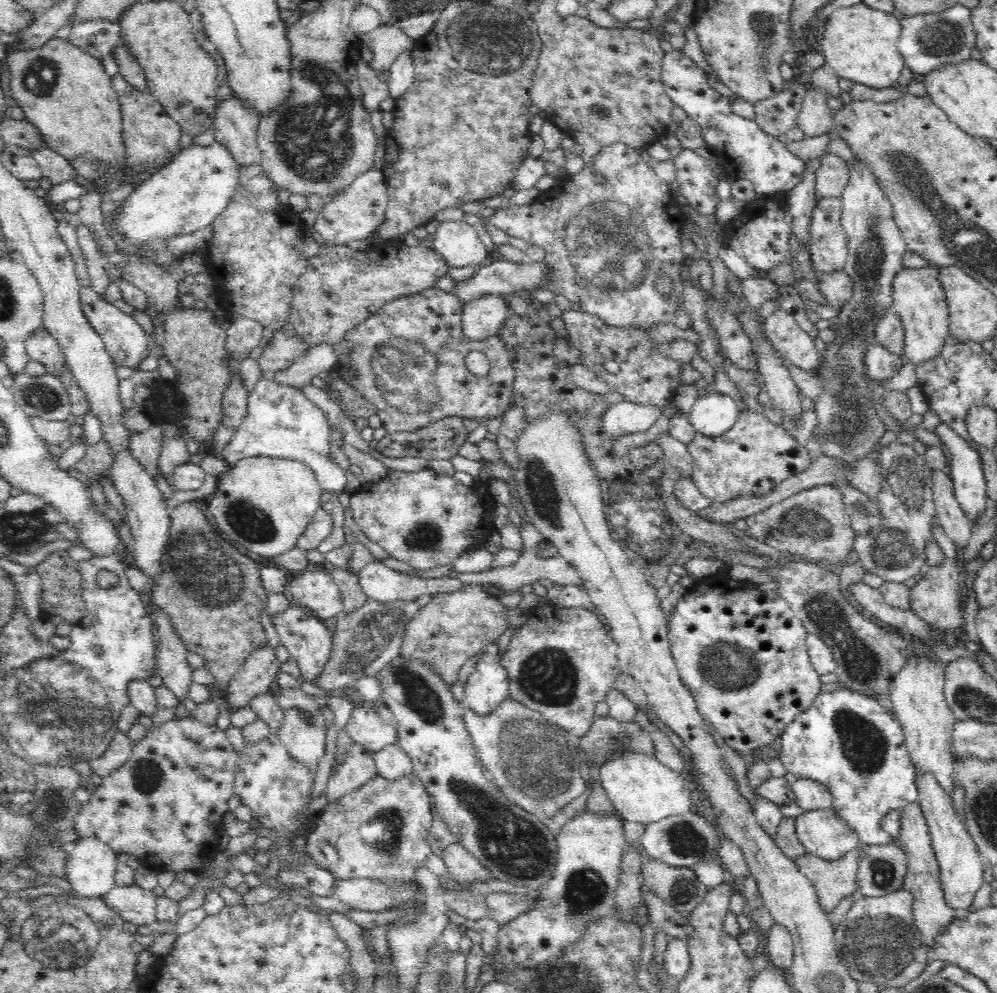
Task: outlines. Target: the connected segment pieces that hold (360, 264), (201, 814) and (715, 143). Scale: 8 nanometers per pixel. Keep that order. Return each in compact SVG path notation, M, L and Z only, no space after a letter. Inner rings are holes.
M399 238L374 241L355 250L348 245L320 246L296 282L290 327L307 344L307 350L318 344L334 347L348 331L376 314L384 303L434 287L448 267L431 247L422 243L407 246Z
M189 716L175 721L167 721L158 728L152 727L141 740L134 742L133 752L126 764L119 766L109 775L101 777L102 783L91 793L88 802L82 803L73 816L71 822L72 830L76 833L78 839L97 838L105 842L117 855L122 853L136 856L143 866L157 871L157 873L179 873L183 870L190 870L192 873L200 874L206 868L216 848L222 845L221 834L224 832L222 818L229 811L228 800L235 795L234 782L236 774L238 774L238 760L240 760L240 755L234 751L224 731L220 731L216 725L208 726L195 718L190 719Z
M674 49L672 52L665 54L662 66L662 82L666 93L672 98L672 102L676 106L681 106L690 117L694 117L694 120L698 121L698 125L702 125L702 133L706 137L706 144L716 156L716 164L722 174L727 177L738 176L748 179L753 184L755 192L760 195L770 195L782 191L790 192L802 182L802 178L806 174L806 161L790 152L788 147L778 141L776 137L762 132L752 119L734 115L728 107L728 99L710 88L706 83L706 79L704 79L704 72L680 50Z

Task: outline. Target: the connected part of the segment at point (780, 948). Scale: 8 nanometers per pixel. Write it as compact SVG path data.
M778 922L772 924L772 928L768 932L766 955L770 965L780 967L789 975L788 970L792 966L792 958L794 958L794 942L786 926Z

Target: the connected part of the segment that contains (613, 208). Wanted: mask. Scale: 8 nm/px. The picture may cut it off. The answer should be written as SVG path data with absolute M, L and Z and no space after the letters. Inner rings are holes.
M615 142L610 146L605 146L591 158L591 165L584 164L576 174L568 174L557 180L551 189L546 192L540 192L530 204L512 204L510 208L498 209L491 220L486 222L494 224L496 228L503 230L510 238L520 238L520 240L525 240L529 246L537 246L544 250L545 255L542 263L547 268L547 274L549 275L541 284L542 289L549 290L554 294L563 294L570 303L580 303L584 310L588 310L588 313L595 314L602 321L612 326L638 325L648 329L658 322L674 323L675 319L673 314L676 305L680 300L683 302L683 286L680 283L680 270L682 270L682 262L685 256L680 247L682 244L682 234L684 234L684 226L687 225L687 222L682 207L675 202L673 191L670 189L670 183L660 178L656 169L652 167L652 163L643 160L638 150L634 147L628 146L623 142ZM595 171L605 176L605 183L595 185L592 179ZM660 278L667 278L671 282L672 290L667 294L667 297L664 293L660 293L658 287L656 287L656 282Z

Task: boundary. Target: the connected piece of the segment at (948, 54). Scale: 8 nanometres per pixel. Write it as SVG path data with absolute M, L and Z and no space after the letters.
M960 4L939 13L904 15L899 18L899 22L901 33L897 50L912 73L926 75L938 66L958 64L971 57L977 34L973 29L971 10Z

